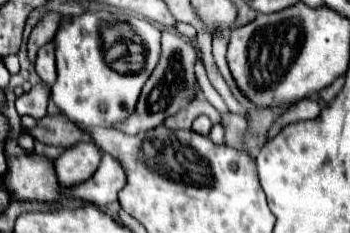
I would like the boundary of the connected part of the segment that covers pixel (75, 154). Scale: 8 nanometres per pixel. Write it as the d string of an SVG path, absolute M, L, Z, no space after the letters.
M79 143L63 151L55 161L55 173L63 187L73 187L87 181L99 167L101 151L93 143Z

